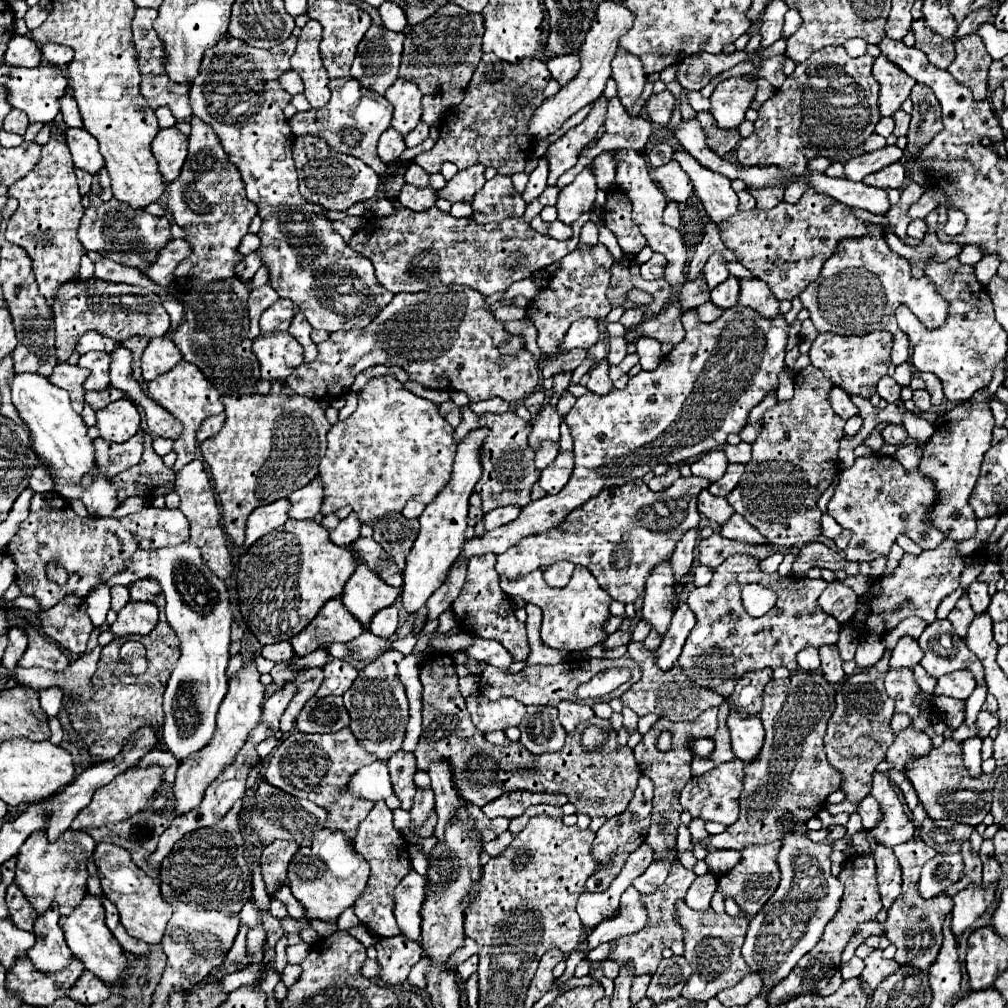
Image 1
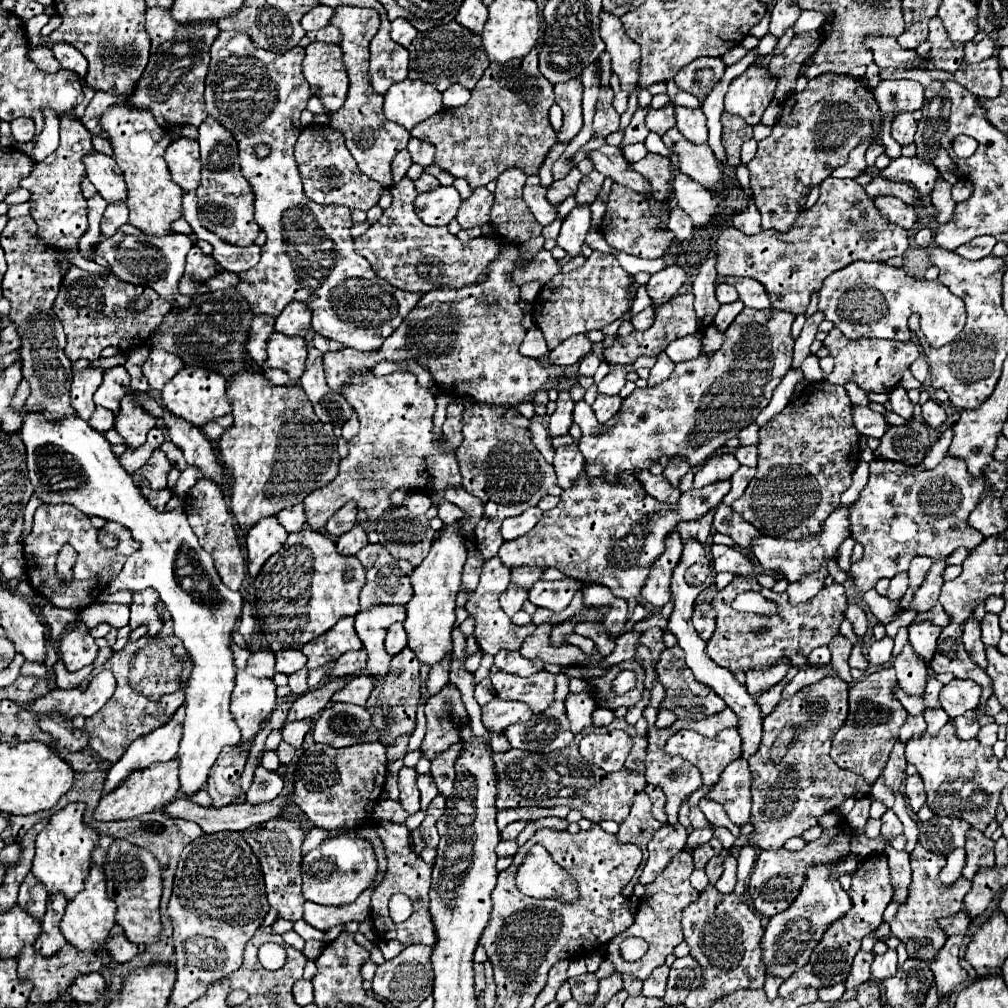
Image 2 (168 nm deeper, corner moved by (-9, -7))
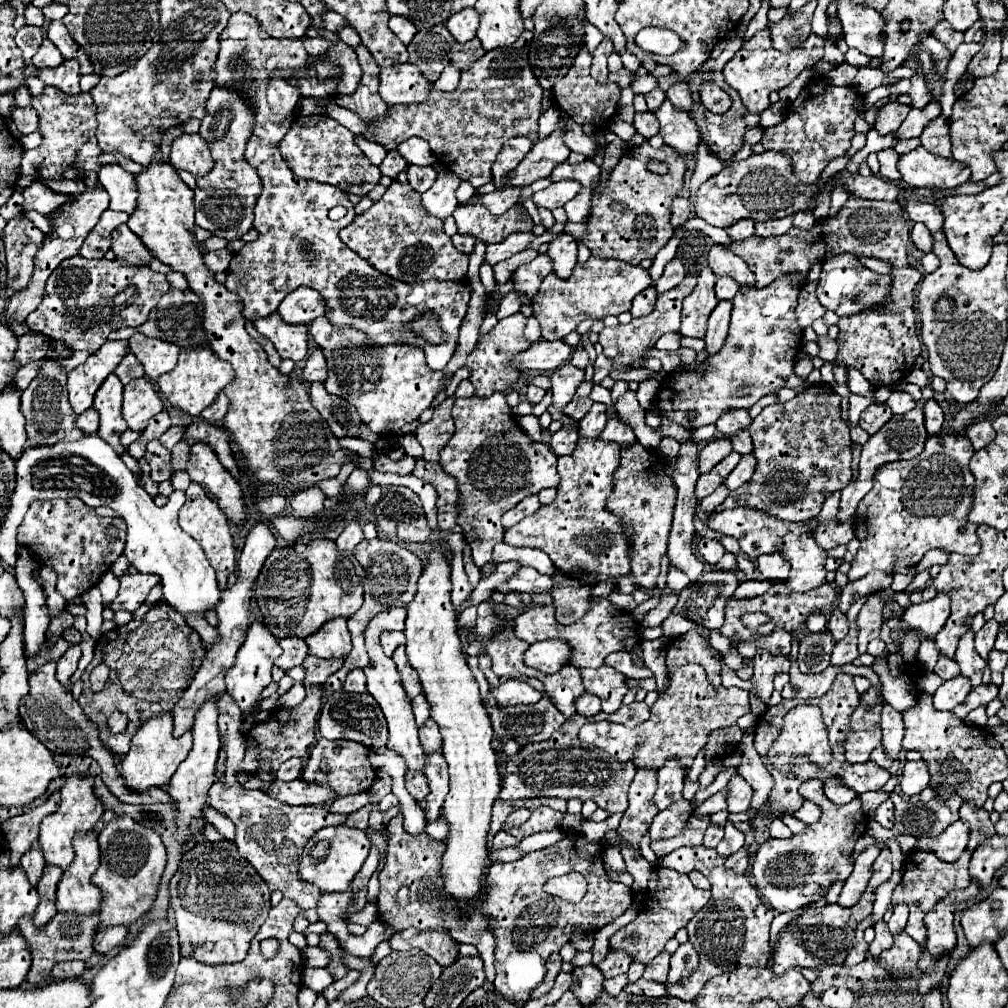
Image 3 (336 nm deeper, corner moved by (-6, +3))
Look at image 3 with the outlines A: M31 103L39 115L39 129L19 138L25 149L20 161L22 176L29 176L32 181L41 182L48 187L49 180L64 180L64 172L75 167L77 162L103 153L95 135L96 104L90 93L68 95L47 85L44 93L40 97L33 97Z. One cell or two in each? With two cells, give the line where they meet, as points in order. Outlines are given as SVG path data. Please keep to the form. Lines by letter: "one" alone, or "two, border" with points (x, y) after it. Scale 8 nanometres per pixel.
A: two, border (39, 129), (42, 136), (41, 142), (34, 148), (25, 151)

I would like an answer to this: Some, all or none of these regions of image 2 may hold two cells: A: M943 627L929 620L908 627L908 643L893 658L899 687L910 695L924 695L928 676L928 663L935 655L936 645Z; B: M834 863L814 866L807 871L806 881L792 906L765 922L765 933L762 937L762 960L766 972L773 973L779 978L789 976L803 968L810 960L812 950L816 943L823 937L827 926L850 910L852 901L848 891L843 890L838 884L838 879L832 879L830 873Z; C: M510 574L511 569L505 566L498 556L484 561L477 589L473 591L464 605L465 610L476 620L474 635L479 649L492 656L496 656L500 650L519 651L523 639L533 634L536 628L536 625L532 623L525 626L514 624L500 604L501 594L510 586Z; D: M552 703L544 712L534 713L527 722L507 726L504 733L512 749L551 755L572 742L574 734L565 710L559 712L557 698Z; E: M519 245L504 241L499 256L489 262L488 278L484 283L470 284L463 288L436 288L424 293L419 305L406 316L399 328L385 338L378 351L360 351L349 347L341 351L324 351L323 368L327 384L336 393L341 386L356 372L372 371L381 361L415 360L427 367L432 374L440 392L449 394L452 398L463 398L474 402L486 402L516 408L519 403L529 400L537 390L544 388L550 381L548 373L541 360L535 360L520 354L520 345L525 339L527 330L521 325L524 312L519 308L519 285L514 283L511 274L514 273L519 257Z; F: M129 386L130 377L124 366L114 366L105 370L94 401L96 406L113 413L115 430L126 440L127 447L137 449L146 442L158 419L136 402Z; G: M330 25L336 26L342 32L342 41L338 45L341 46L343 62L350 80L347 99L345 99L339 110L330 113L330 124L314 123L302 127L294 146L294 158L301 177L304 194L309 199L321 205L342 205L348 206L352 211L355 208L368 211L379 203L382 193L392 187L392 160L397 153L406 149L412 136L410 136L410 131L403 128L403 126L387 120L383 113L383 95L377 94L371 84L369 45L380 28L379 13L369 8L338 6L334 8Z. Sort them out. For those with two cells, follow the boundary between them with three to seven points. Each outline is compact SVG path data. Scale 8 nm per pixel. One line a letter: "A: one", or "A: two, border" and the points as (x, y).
A: two, border (908, 643), (916, 653), (927, 663)
B: one
C: one
D: one
E: one
F: two, border (129, 393), (120, 400), (118, 414), (114, 417)
G: two, border (329, 125), (343, 134), (345, 145), (357, 166), (386, 188)

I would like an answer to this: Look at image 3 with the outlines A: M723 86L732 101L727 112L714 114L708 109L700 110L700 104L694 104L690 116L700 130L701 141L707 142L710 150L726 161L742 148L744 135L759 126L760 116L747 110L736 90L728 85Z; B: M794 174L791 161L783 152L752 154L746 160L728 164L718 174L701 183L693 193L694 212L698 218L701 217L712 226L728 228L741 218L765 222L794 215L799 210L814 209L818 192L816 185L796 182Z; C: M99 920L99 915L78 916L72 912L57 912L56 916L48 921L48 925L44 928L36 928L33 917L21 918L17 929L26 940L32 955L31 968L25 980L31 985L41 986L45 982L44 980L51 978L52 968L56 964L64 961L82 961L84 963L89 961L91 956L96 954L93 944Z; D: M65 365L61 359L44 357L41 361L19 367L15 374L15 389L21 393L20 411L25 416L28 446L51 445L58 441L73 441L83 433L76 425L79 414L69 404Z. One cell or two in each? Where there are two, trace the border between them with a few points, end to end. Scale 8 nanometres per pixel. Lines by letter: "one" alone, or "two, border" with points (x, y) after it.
A: one
B: one
C: one
D: two, border (41, 361), (36, 375), (20, 392)

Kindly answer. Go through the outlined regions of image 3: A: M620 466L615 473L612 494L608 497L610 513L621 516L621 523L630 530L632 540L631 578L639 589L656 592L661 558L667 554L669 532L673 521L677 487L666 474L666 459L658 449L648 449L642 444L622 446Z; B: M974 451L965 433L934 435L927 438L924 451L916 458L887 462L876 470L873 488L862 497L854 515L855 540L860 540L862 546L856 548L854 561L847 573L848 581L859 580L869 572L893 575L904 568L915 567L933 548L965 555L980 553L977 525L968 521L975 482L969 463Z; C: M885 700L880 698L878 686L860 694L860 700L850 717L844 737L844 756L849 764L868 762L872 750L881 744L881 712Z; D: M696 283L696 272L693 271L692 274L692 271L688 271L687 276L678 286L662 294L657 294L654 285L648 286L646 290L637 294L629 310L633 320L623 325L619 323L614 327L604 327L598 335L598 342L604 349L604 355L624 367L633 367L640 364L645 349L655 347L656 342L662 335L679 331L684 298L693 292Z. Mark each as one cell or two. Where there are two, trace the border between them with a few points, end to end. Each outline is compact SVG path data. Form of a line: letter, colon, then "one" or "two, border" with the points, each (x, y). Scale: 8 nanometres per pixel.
A: one
B: one
C: one
D: two, border (658, 295), (653, 309), (647, 315), (632, 318)

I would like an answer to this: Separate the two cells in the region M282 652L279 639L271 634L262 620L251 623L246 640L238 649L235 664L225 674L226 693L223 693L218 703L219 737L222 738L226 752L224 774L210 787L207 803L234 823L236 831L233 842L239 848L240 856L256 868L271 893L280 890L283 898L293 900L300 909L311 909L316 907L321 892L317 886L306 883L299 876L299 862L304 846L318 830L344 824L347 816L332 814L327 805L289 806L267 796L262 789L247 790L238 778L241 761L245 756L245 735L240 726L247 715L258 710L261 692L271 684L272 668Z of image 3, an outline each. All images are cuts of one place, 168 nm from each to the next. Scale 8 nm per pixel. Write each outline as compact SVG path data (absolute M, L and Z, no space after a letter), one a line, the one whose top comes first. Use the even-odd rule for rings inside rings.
M262 620L254 621L248 628L246 640L238 649L235 664L225 674L226 693L232 696L243 715L247 716L258 710L261 702L261 692L272 682L272 668L275 660L283 650L279 639L271 634Z
M223 693L218 706L219 737L224 744L226 759L224 774L210 787L207 803L234 823L236 831L233 842L239 848L240 856L256 868L271 893L280 890L284 895L283 898L293 900L300 909L315 908L321 892L317 886L306 883L299 876L299 862L304 846L318 830L326 826L344 824L347 816L332 814L327 805L289 806L267 796L262 789L244 788L238 778L238 772L245 756L245 735L241 732L240 726L246 716L228 693Z

